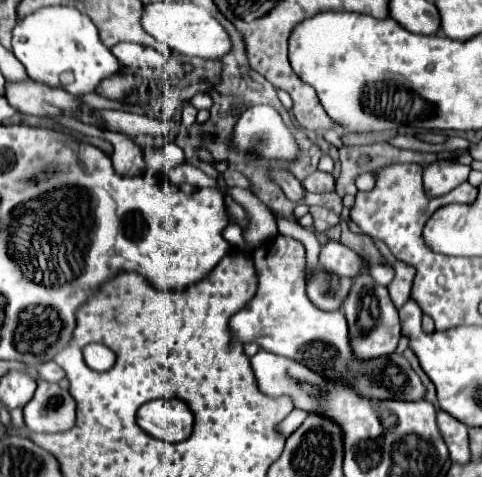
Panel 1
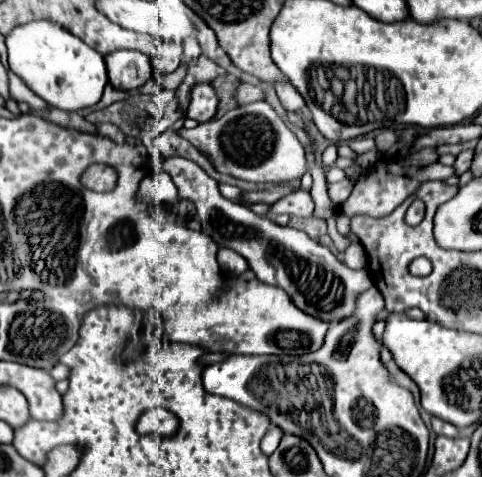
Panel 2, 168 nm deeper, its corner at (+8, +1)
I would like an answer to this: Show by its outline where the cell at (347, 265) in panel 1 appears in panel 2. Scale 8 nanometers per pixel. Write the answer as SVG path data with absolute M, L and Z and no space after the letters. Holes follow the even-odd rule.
M350 243L350 247L344 251L344 265L348 265L350 269L364 269L366 257L364 257L364 249L360 243Z

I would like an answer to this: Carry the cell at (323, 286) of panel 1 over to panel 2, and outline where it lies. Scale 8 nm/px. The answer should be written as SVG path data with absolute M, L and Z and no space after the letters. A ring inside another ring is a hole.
M170 157L164 161L164 171L170 173L174 185L178 187L178 195L196 205L202 231L210 235L218 247L228 247L240 253L262 283L282 287L298 309L326 323L354 315L358 295L372 287L372 277L366 269L348 269L330 253L330 249L312 241L306 233L292 227L280 227L274 221L252 213L246 205L224 199L216 181L194 161Z

